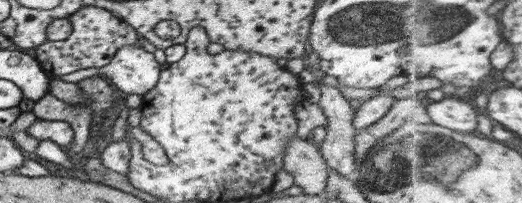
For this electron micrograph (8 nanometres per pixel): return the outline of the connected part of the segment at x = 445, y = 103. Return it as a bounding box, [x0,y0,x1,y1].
[429,97,479,131]

